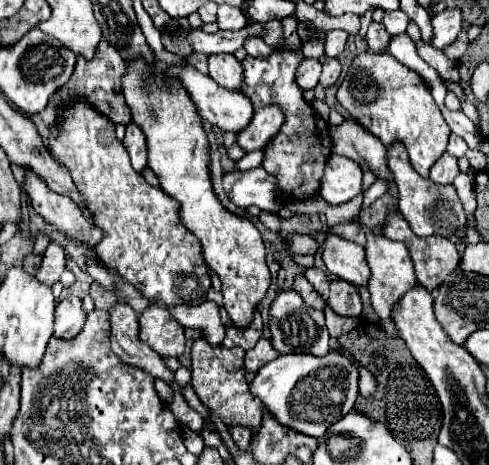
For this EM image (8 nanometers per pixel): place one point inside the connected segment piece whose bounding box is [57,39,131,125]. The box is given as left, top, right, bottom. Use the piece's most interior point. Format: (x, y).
(99, 80)

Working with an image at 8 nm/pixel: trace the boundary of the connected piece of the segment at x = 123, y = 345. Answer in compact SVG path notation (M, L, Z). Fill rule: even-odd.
M125 303L115 305L109 313L111 313L111 349L117 353L117 357L133 367L143 369L155 379L163 379L171 387L175 373L167 369L159 353L149 349L149 345L145 345L139 339L137 313Z

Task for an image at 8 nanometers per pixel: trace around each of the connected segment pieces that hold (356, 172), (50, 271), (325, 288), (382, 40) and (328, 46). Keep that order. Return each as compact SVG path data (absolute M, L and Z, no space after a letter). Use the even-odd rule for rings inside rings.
M333 153L325 163L325 173L321 177L319 193L323 199L331 205L341 205L357 197L361 191L361 167L353 159Z
M51 241L49 243L49 247L45 251L45 257L43 257L43 263L41 263L39 271L37 271L37 279L41 283L51 287L61 277L61 273L65 269L65 263L67 263L65 253L67 251L65 251L63 243L59 243L59 241Z
M311 267L311 269L305 271L305 277L309 279L309 283L315 287L315 291L317 291L319 295L323 295L325 299L329 297L329 277L327 277L325 271Z
M371 23L365 39L367 39L367 45L369 45L369 49L371 49L373 53L385 53L391 35L385 31L383 23Z
M333 29L327 33L327 41L325 41L325 55L327 57L337 57L347 41L347 33L341 29Z

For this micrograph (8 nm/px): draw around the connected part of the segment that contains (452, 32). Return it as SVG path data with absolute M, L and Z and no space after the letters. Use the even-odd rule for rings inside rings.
M459 7L445 9L445 11L437 13L431 19L431 23L433 23L433 31L435 31L431 45L435 49L443 49L457 39L459 31L461 31L461 23L463 23L463 11Z

